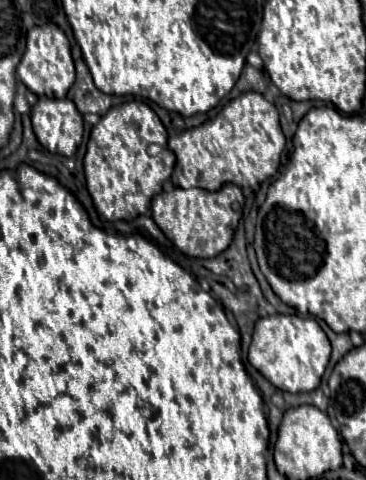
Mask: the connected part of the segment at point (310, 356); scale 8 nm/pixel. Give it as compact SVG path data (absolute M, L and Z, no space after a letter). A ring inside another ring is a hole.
M269 315L255 323L253 341L249 347L249 363L277 389L287 393L301 393L301 391L315 391L321 383L321 375L325 373L331 355L331 345L323 329L315 319L303 319L299 315Z

